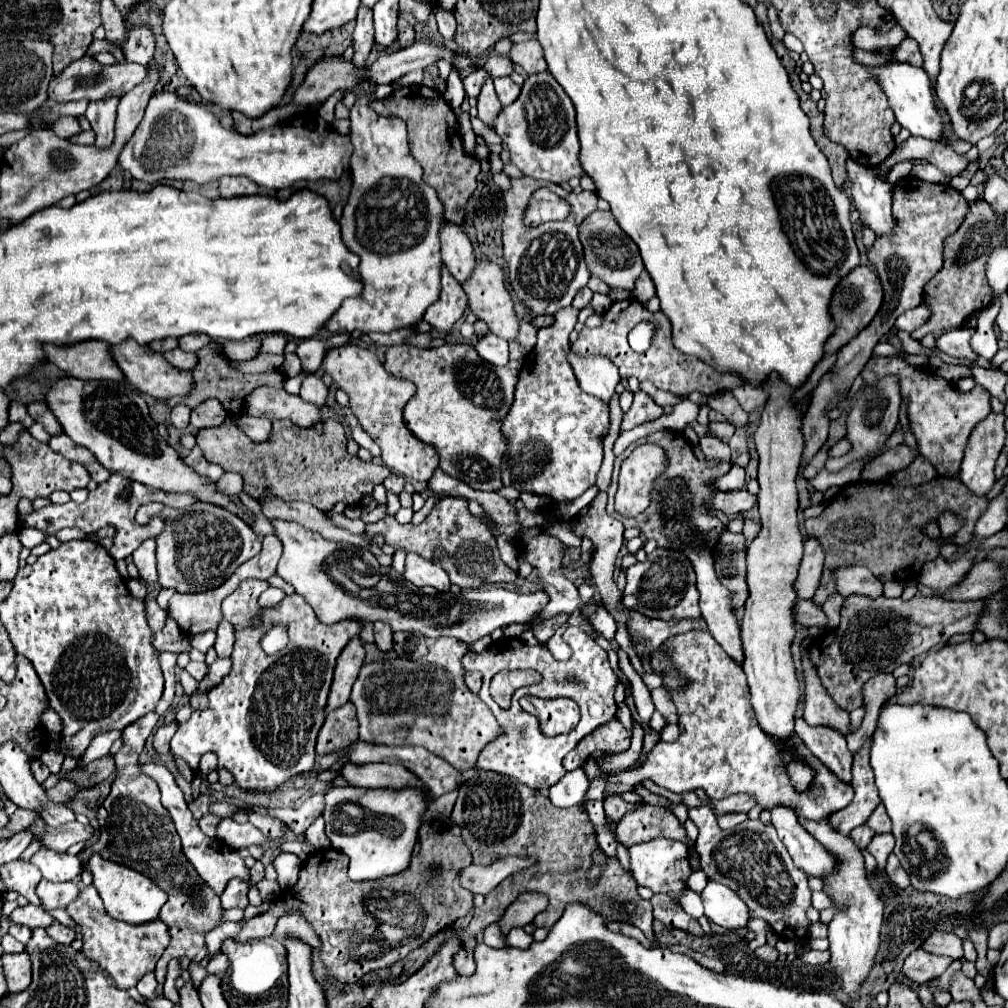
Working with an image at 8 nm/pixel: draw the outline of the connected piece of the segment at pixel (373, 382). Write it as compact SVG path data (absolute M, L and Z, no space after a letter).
M342 345L342 347L330 349L324 355L322 369L326 375L334 379L338 389L348 393L348 399L350 399L348 407L358 419L358 423L362 425L362 429L380 445L384 465L404 477L410 477L416 481L428 481L434 469L438 467L438 455L434 447L418 441L406 429L404 419L402 419L402 407L416 391L414 383L396 379L394 375L384 371L376 355L358 345Z

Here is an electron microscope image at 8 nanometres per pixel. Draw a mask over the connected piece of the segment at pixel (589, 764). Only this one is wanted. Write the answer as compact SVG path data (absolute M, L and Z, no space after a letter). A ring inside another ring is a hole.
M590 757L590 759L586 759L586 761L584 761L582 771L588 775L588 781L592 783L592 779L596 779L596 777L600 775L600 771L602 771L602 769L600 769L600 765L596 763L596 759L594 759L594 757Z

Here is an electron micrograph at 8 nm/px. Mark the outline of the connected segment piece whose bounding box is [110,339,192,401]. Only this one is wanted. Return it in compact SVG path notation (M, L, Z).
M126 339L124 343L110 345L110 355L116 361L116 365L122 369L124 377L142 393L152 395L154 399L168 399L174 395L186 395L192 389L192 377L188 371L180 371L172 367L162 353L152 351L148 345L138 345L134 339Z

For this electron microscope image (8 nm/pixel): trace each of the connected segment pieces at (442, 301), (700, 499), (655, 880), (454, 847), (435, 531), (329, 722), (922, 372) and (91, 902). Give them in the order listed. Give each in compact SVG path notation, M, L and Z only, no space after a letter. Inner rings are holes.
M442 267L440 299L426 309L424 319L440 331L450 331L450 327L464 315L466 307L468 303L460 283L456 283L456 279L452 279L452 273L446 267Z
M658 431L654 435L648 435L646 439L638 439L634 443L628 445L628 449L632 449L634 445L642 445L642 443L656 443L660 445L666 455L668 455L668 465L664 469L664 473L656 479L656 489L652 489L650 497L650 505L646 507L644 513L632 517L632 519L624 519L622 515L618 515L614 511L614 491L616 491L616 479L618 479L618 469L620 469L620 461L624 457L628 457L630 453L624 451L618 459L616 459L616 467L612 473L612 483L608 487L608 515L622 521L624 527L638 527L642 531L642 535L646 539L654 539L658 543L658 547L668 547L668 549L676 549L688 557L688 561L692 563L694 571L696 571L696 585L698 585L698 593L700 593L700 609L702 609L702 617L708 625L708 631L712 633L712 637L722 645L722 649L736 661L742 663L742 643L740 643L740 625L734 617L732 611L732 603L730 603L730 595L728 589L718 581L716 577L716 569L714 569L714 549L716 543L720 541L720 535L726 531L726 525L712 513L712 509L708 507L708 499L712 499L712 491L718 491L714 481L718 477L722 477L720 469L726 471L726 467L706 467L702 461L696 459L692 447L686 443L686 439L680 433L672 433L672 431Z
M652 839L646 843L632 845L630 849L630 869L638 885L652 889L654 893L668 893L672 899L678 899L680 893L686 889L686 881L690 875L688 863L688 847L676 839Z
M436 819L426 821L420 827L420 851L412 859L412 865L408 867L408 871L402 871L400 875L392 875L392 877L376 879L376 881L352 881L346 875L348 857L342 851L334 851L334 853L332 851L314 851L314 853L310 853L304 867L300 869L300 877L298 877L296 885L292 889L284 891L266 913L252 917L242 927L242 931L236 939L246 943L246 941L269 937L273 934L278 919L282 915L298 913L310 925L314 925L314 931L318 933L318 937L322 941L322 951L320 951L322 961L326 959L324 963L330 967L328 961L332 961L332 965L336 965L334 959L338 957L340 973L334 973L334 975L340 975L340 977L336 977L336 979L354 983L362 975L388 967L394 961L402 959L412 949L422 945L430 935L442 931L444 927L450 927L456 919L464 917L472 909L472 893L468 889L460 887L460 871L468 865L472 865L472 855L470 855L468 847L464 845L464 841L460 837L452 835L452 831L448 829L446 823L436 821ZM430 865L442 867L442 873L432 883L436 887L436 895L434 895L434 887L426 885L428 883L426 871ZM368 905L384 905L384 913L394 913L394 917L400 917L400 913L414 913L414 925L410 923L406 937L398 935L396 947L388 949L386 943L378 939L376 929L380 927L380 923L374 923L378 919L372 913L368 913L368 909L366 909Z
M442 497L432 513L420 523L400 525L394 517L385 517L366 525L366 535L376 537L382 535L394 551L404 549L406 553L418 553L420 557L440 565L448 575L450 581L458 587L480 587L484 583L510 583L518 579L518 573L512 571L502 559L496 545L494 535L482 525L474 515L468 511L468 501L458 497Z
M346 703L344 707L332 711L328 719L324 721L316 751L320 755L338 751L358 739L358 719L356 719L356 707L352 703Z
M872 355L862 371L866 385L872 385L888 375L896 375L900 379L902 403L906 405L906 415L920 455L934 465L938 475L956 477L960 473L960 463L964 459L964 449L968 445L972 429L992 411L990 393L982 385L976 385L972 391L964 393L952 381L936 375L932 369L918 369L900 357Z
M92 885L82 889L82 893L66 907L66 911L80 925L84 957L96 961L100 969L108 971L108 975L114 979L116 987L120 989L134 987L146 971L152 971L170 941L168 927L160 919L154 919L154 923L130 925L130 923L108 917L104 911L102 899Z

